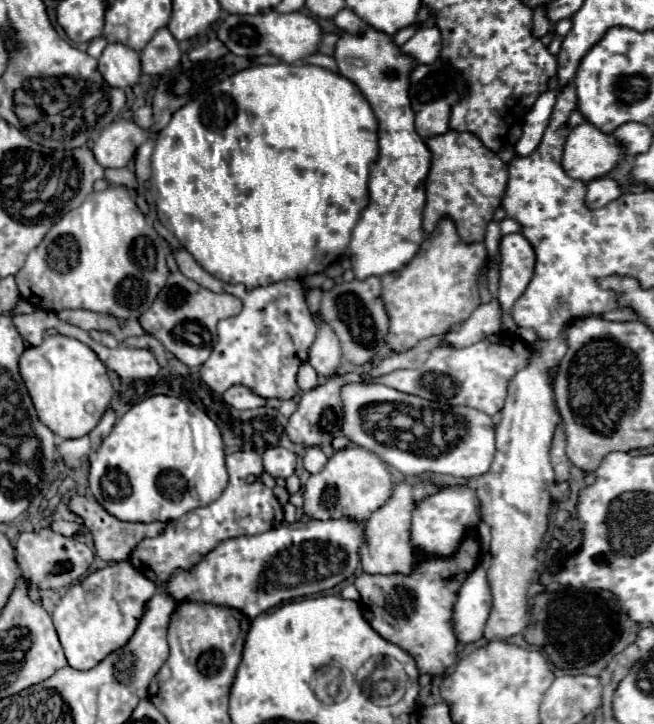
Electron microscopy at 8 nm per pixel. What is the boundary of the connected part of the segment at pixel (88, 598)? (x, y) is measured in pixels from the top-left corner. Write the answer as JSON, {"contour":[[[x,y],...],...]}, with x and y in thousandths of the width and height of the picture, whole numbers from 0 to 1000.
{"contour":[[[180,775],[150,786],[110,808],[80,847],[104,919],[131,927],[147,921],[171,899],[190,894],[205,877],[235,819],[239,808],[229,800],[220,800],[220,794],[214,794],[214,789],[208,789],[196,775]]]}

